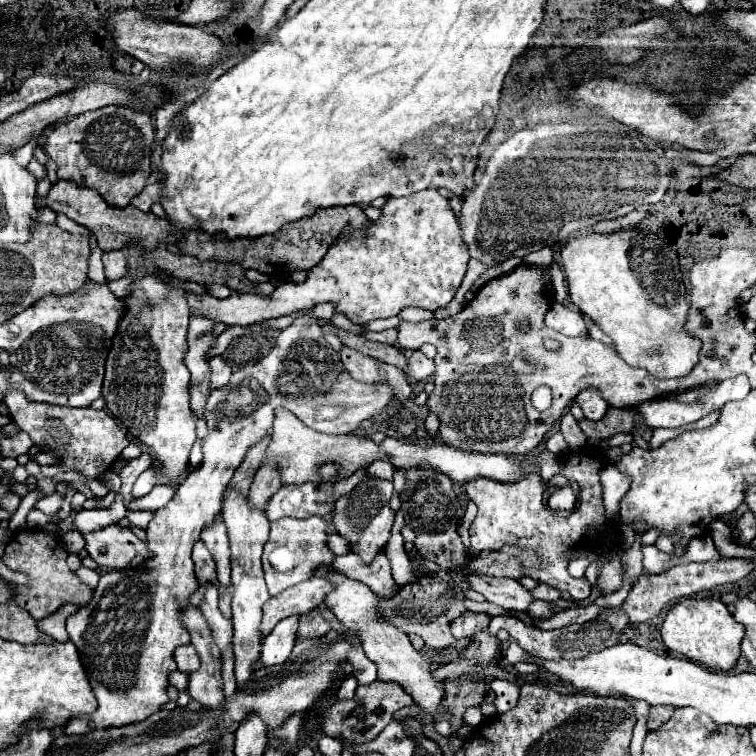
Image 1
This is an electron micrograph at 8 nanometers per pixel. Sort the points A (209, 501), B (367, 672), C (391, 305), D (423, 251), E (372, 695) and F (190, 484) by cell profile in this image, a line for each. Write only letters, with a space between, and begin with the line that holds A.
A F
B
C D
E

